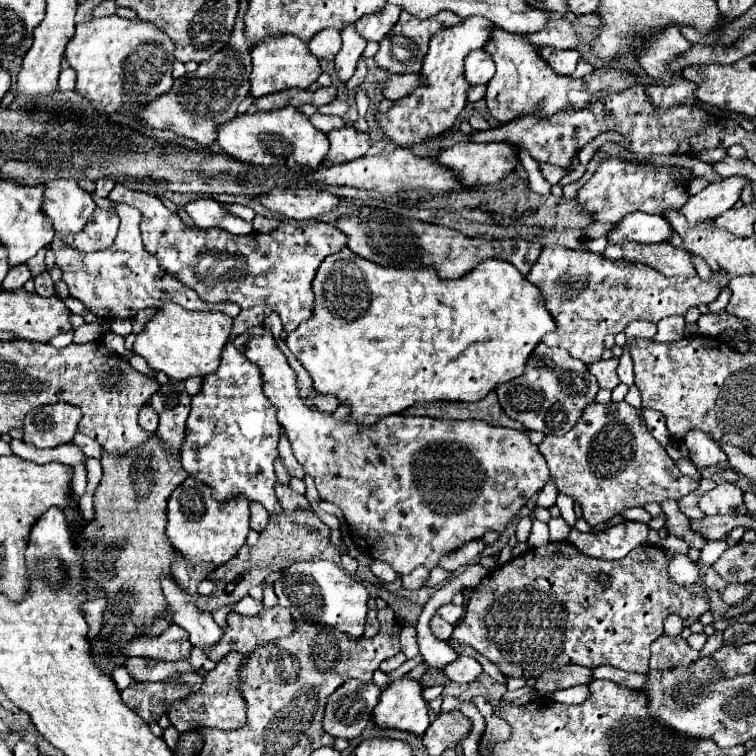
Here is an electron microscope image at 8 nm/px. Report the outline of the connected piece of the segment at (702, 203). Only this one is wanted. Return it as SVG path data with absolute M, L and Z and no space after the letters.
M729 176L729 178L721 178L719 182L711 182L701 192L689 196L681 212L687 216L691 226L699 220L717 218L719 214L735 206L745 186L749 186L749 180L743 176Z

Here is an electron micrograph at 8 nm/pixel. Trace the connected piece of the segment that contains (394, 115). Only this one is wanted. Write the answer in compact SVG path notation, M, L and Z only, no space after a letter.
M471 16L457 26L433 34L429 42L429 52L421 68L423 74L421 86L415 88L409 96L397 100L389 112L377 114L379 126L387 142L393 142L397 146L413 146L419 144L421 140L427 140L429 136L443 134L455 126L459 112L467 104L467 92L469 92L469 82L465 80L463 74L463 60L471 50L485 46L485 42L491 36L491 28L493 28L491 20L485 20L481 16Z

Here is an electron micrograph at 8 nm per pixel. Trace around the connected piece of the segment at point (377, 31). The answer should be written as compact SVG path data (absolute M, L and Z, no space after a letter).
M385 4L381 10L357 20L357 30L367 40L381 42L393 28L393 24L399 20L399 14L401 14L401 8L393 8L391 4Z

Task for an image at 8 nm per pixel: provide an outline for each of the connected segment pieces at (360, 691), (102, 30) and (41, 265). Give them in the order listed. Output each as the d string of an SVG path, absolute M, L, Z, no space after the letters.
M349 678L327 700L323 730L333 738L357 738L371 720L371 712L379 702L379 694L379 686Z
M113 14L77 24L65 48L65 58L77 72L75 90L85 96L95 110L113 114L119 112L125 102L145 104L171 88L175 42L153 22L149 24L149 20L129 20Z
M39 250L39 252L27 262L27 266L29 266L29 270L31 270L33 276L37 276L39 272L43 272L43 270L45 270L45 250Z

